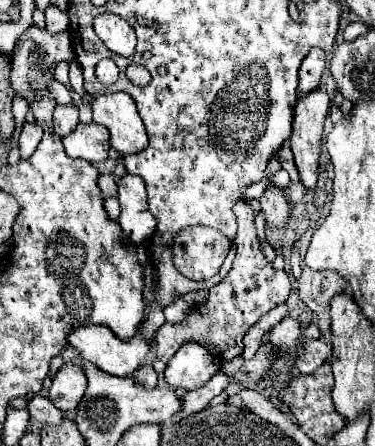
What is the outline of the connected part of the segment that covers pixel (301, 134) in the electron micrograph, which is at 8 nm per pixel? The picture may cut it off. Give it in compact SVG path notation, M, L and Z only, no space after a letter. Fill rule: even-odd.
M318 86L310 94L302 94L294 106L290 144L296 168L300 172L300 180L306 188L316 186L320 138L324 130L324 120L328 116L328 108L330 108L330 98L324 86Z

